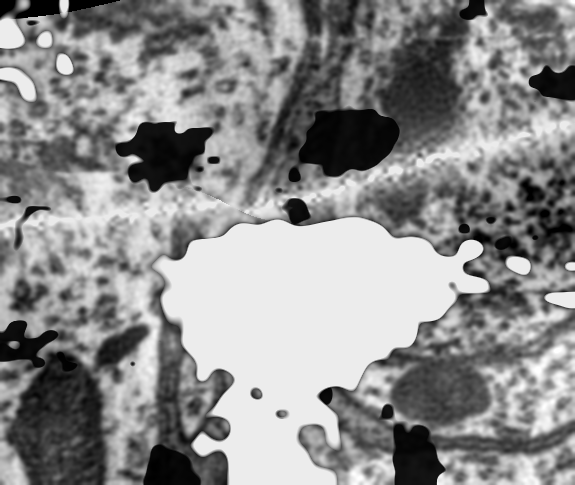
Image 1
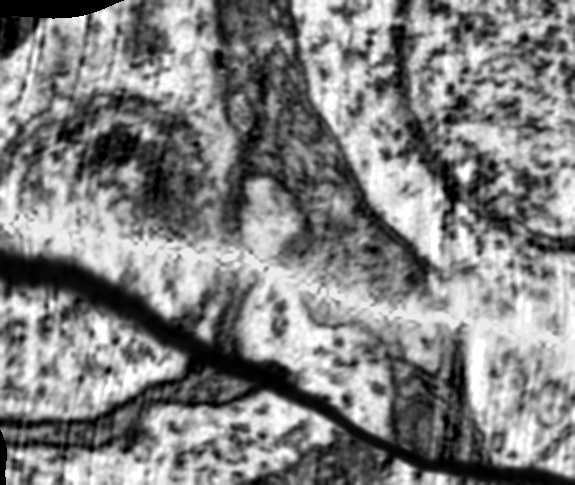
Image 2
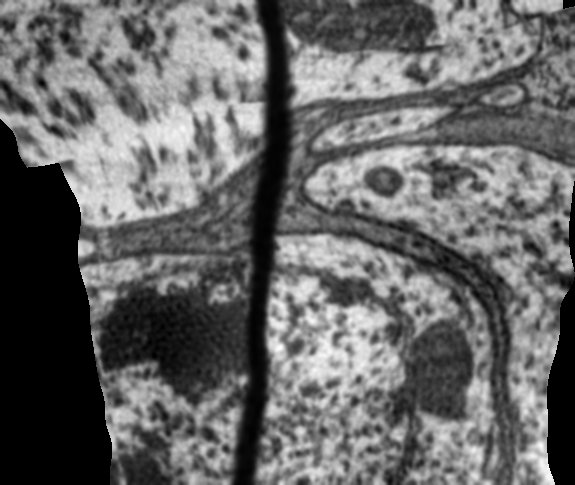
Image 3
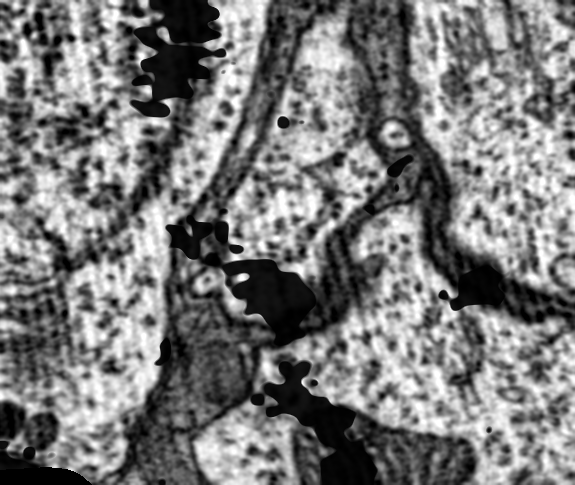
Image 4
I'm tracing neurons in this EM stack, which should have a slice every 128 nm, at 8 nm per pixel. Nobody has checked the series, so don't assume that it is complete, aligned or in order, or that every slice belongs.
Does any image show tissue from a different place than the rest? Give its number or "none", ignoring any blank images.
none

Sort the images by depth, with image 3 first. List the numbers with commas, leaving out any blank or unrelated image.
3, 1, 2, 4

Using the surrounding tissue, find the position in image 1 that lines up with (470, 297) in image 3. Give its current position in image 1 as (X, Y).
(380, 435)

